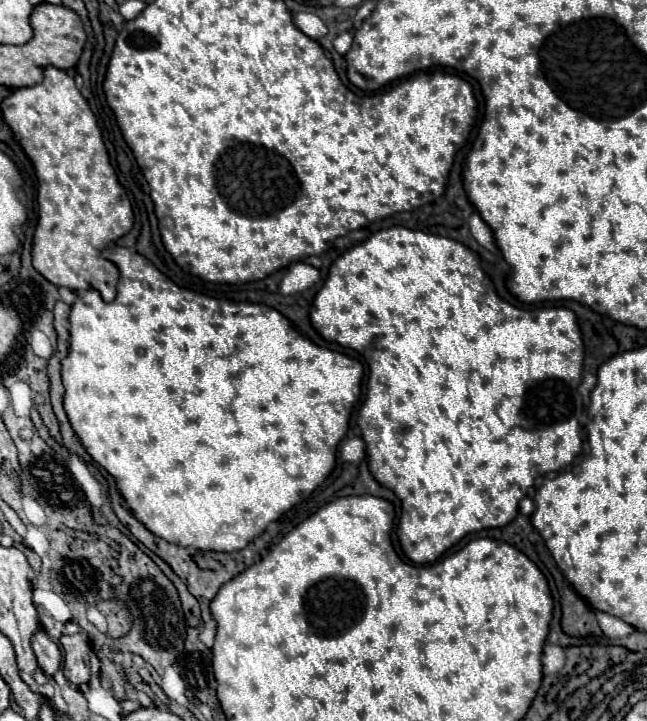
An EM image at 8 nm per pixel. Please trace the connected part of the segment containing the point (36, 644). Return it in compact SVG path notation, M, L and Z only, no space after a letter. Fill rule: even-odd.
M38 629L32 635L32 649L36 653L36 659L38 659L38 665L42 667L42 671L48 677L52 677L58 671L60 661L62 661L58 645L54 641L50 641L50 637L42 629Z

